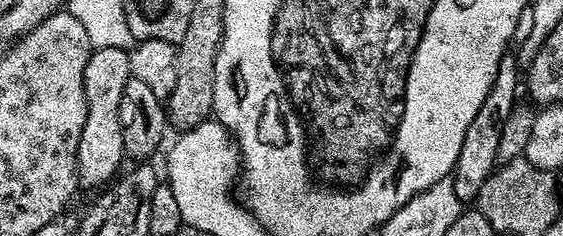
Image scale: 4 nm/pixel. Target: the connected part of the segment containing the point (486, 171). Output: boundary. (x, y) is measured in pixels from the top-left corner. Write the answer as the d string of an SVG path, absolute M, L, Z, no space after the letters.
M505 53L498 65L498 73L492 82L490 93L486 93L486 101L482 101L482 109L478 109L478 113L474 113L474 121L470 121L470 129L466 129L466 137L462 137L462 149L458 153L456 168L450 176L454 185L454 193L458 193L458 197L462 201L475 200L480 194L482 185L492 176L498 165L496 153L500 130L506 117L510 117L512 108L517 106L516 86L519 83L521 86L522 83L521 72L519 75L516 72L516 67L518 68L517 56Z

